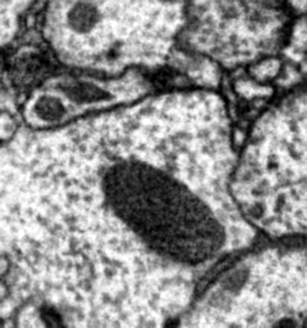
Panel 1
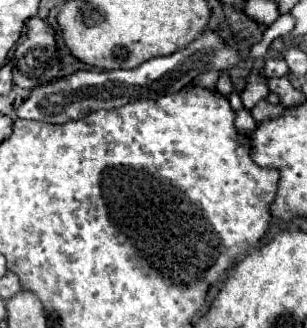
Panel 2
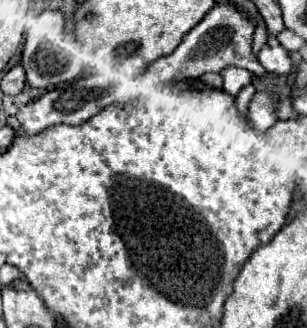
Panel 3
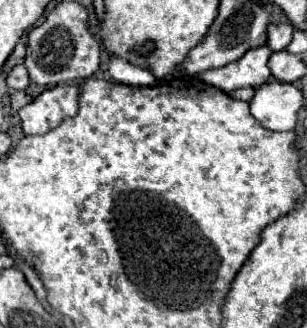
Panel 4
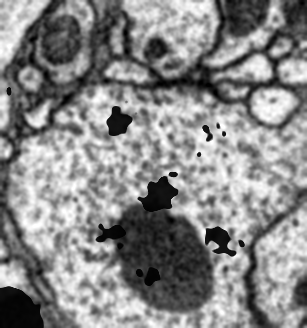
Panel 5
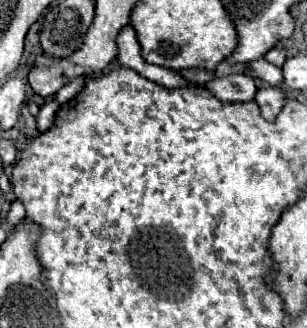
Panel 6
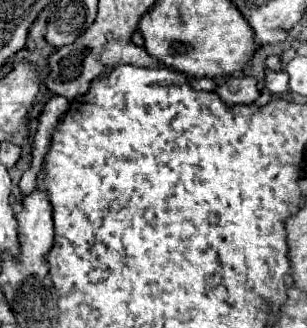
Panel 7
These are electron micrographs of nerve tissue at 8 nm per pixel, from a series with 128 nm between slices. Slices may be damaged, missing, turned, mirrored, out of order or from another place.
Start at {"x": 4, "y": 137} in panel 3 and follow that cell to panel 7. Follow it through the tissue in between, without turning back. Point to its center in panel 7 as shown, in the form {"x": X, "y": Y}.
{"x": 9, "y": 153}

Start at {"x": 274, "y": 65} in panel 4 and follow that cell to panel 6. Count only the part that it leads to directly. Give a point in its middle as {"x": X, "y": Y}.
{"x": 299, "y": 73}

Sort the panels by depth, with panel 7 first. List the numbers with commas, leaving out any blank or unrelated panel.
7, 6, 5, 4, 3, 2, 1

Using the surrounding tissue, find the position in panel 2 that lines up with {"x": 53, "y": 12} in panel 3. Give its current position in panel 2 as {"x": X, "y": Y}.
{"x": 58, "y": 13}

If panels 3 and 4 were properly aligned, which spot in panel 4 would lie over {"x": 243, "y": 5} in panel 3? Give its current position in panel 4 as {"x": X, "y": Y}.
{"x": 247, "y": 7}

